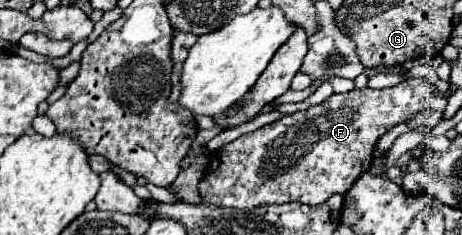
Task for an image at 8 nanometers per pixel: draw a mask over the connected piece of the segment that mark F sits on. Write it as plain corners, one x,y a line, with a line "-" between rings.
418,77
402,81
388,89
352,89
348,93
334,93
324,103
314,105
306,111
298,111
294,115
286,115
276,123
270,123
258,131
238,137
236,141
228,143
218,153
212,153
210,165
204,171
204,177
198,185
202,203
212,203
218,207
234,207
234,209
256,209
262,205
272,203
306,203
306,205
320,205
328,201
332,195
344,195
352,183
372,167
372,153
376,141
394,125
408,121
416,115
418,109
428,105
426,97
430,79

